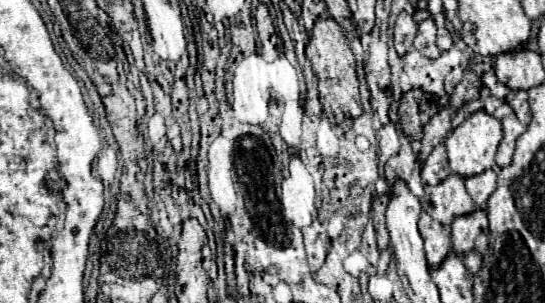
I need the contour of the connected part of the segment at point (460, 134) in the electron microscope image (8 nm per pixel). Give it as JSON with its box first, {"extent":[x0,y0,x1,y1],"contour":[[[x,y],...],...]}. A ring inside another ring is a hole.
{"extent":[445,110,503,178],"contour":[[[485,110],[473,112],[445,140],[451,170],[455,174],[461,174],[463,178],[467,178],[467,176],[481,174],[487,168],[493,168],[495,166],[495,154],[497,154],[497,148],[501,144],[501,138],[503,138],[503,128],[501,128],[501,122],[497,122],[497,118],[493,118]]]}

